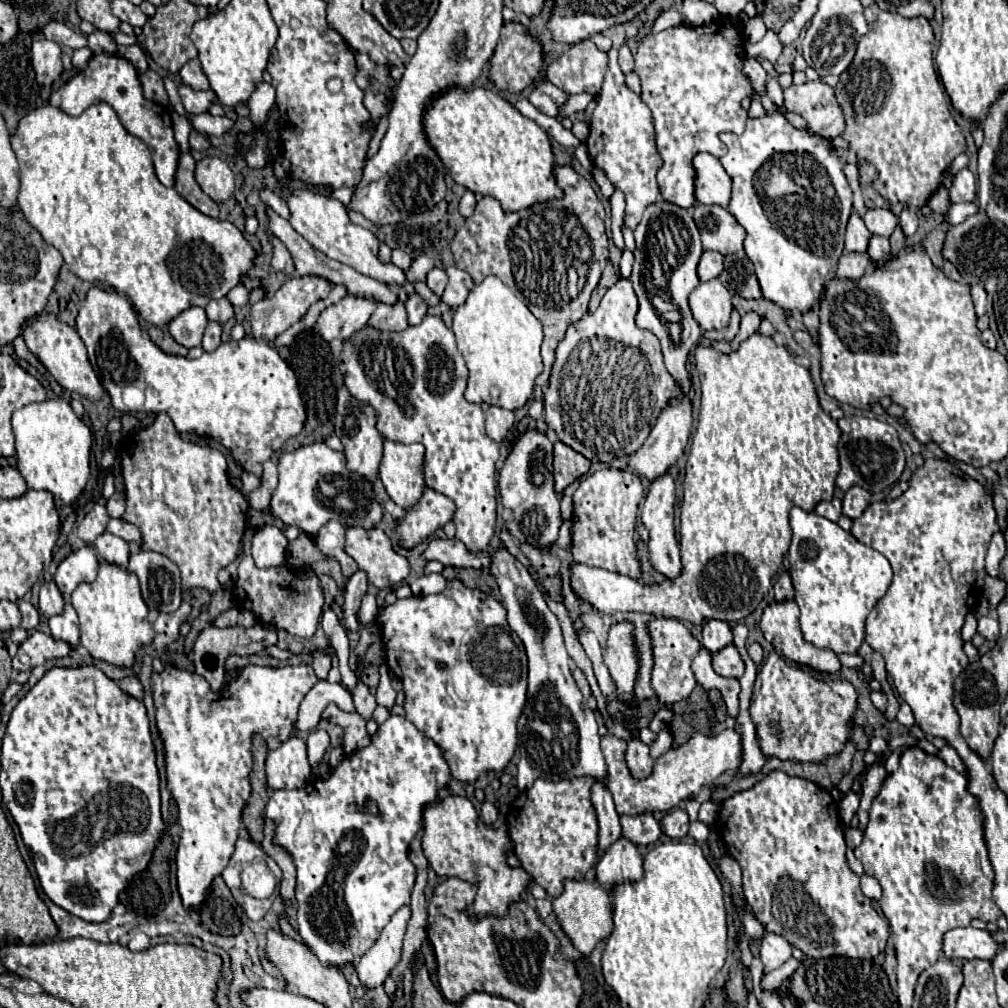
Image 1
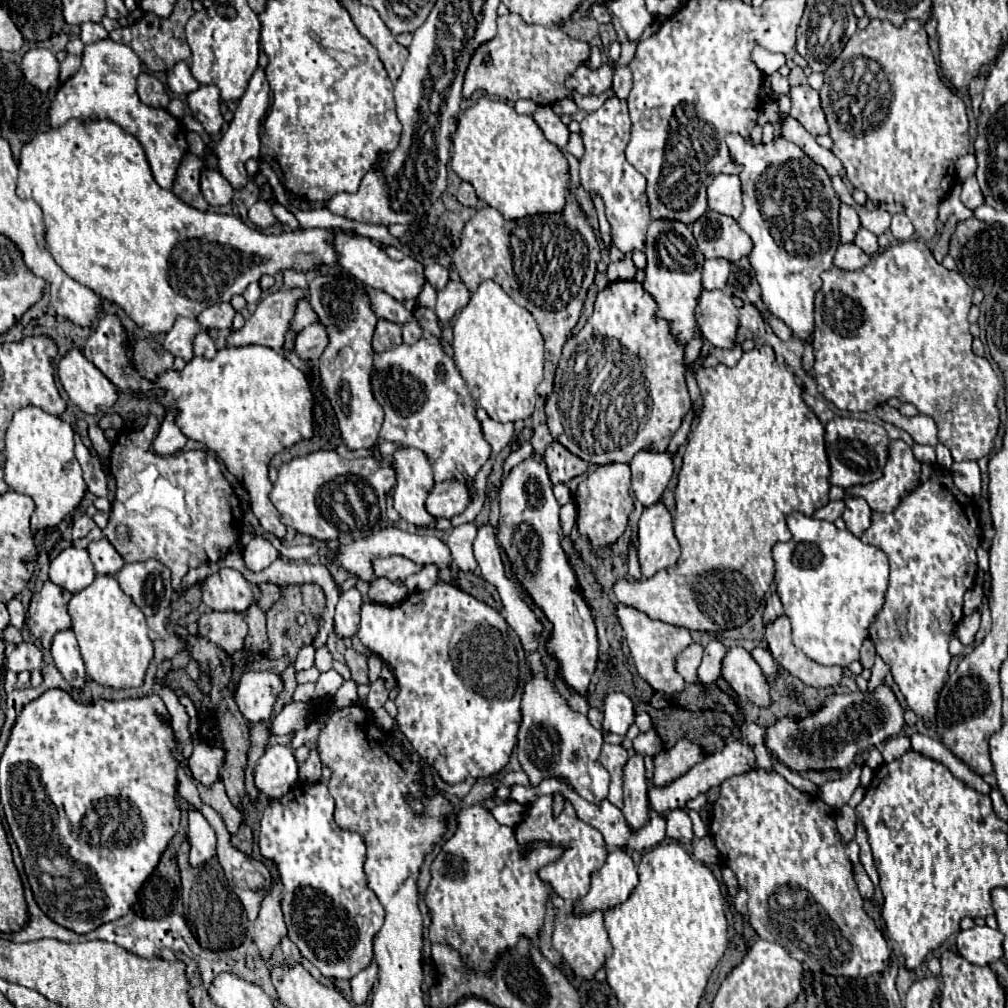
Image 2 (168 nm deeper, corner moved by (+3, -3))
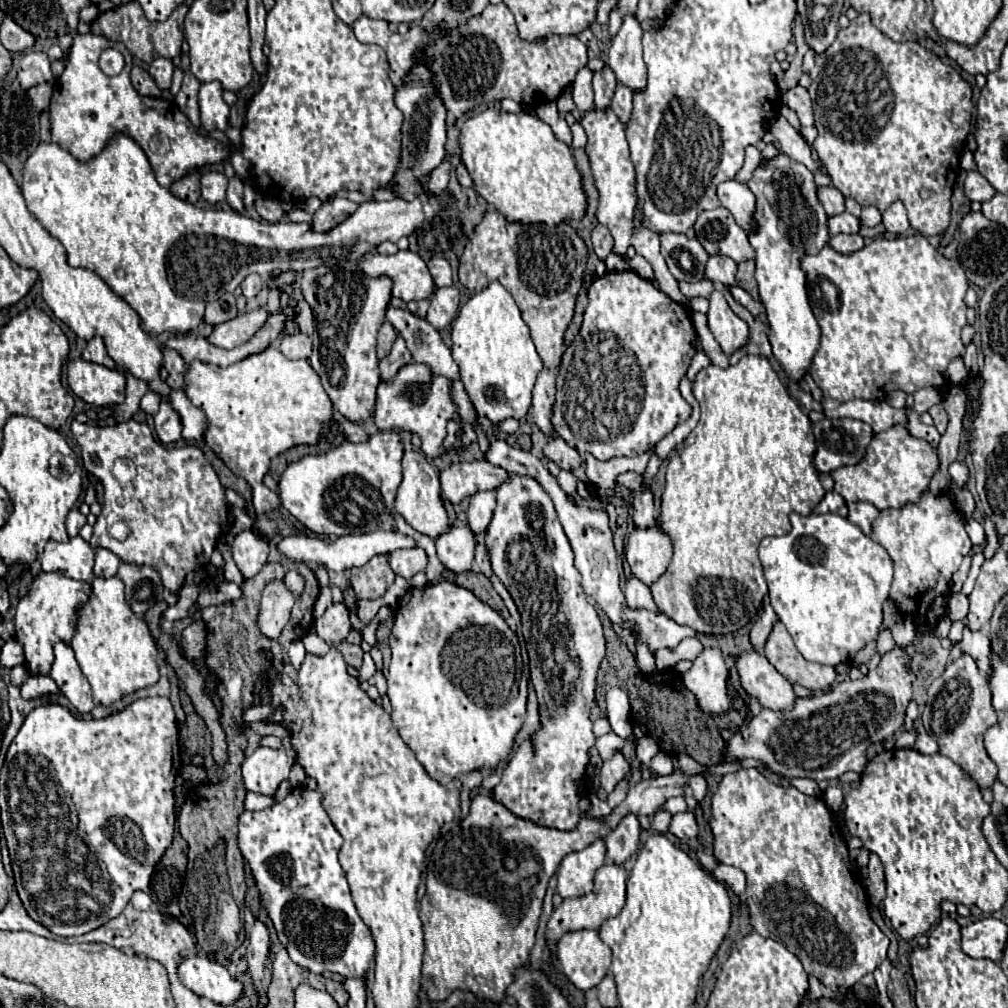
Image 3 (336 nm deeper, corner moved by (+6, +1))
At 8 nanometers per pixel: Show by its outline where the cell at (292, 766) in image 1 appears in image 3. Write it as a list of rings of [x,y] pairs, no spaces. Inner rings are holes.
[[[258,747],[246,761],[242,763],[242,781],[248,791],[256,791],[262,795],[274,795],[278,785],[288,779],[290,759],[284,749]]]

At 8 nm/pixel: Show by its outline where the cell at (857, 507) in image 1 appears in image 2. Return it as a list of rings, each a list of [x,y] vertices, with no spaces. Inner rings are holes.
[[[849,497],[845,499],[845,511],[843,511],[843,521],[847,523],[847,529],[861,537],[863,531],[871,525],[871,509],[865,499],[861,497]]]

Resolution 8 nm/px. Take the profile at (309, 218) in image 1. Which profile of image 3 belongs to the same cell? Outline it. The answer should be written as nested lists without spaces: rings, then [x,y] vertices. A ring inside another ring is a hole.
[[[398,251],[396,255],[366,253],[358,259],[358,267],[374,279],[390,277],[394,283],[392,297],[404,301],[430,297],[436,289],[424,259],[412,251]]]

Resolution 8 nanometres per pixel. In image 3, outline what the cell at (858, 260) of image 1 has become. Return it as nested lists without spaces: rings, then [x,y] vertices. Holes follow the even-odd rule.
[[[832,235],[830,239],[830,247],[836,251],[836,253],[842,253],[842,255],[852,255],[856,251],[860,251],[864,247],[864,239],[860,235]]]

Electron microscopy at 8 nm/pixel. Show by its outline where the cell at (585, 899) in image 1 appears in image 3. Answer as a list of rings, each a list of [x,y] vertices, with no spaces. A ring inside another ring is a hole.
[[[594,929],[572,931],[560,937],[556,945],[558,961],[564,975],[582,991],[596,987],[612,961],[612,951]]]

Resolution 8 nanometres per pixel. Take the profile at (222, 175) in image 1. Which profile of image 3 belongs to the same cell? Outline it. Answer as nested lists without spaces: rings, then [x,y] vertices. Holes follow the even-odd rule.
[[[212,171],[202,175],[202,199],[208,203],[224,201],[228,187],[228,177],[220,171]]]

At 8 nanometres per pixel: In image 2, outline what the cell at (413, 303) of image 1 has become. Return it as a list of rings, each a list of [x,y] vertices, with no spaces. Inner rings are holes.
[[[411,321],[411,323],[405,323],[403,325],[403,343],[417,343],[417,339],[421,339],[423,331],[419,327],[419,323]]]

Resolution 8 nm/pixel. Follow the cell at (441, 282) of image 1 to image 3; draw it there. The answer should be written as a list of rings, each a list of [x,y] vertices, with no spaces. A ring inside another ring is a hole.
[[[430,259],[428,269],[430,269],[432,277],[434,277],[436,287],[452,285],[452,269],[450,269],[450,263],[446,259]]]

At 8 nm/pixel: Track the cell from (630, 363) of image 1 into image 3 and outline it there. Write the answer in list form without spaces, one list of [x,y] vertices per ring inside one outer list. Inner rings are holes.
[[[608,271],[604,277],[596,279],[590,289],[588,289],[588,309],[584,313],[584,321],[580,327],[580,333],[576,335],[576,339],[566,347],[566,353],[562,355],[562,365],[558,371],[558,379],[556,379],[556,403],[552,407],[552,425],[554,431],[570,445],[574,447],[580,455],[592,453],[596,459],[606,461],[612,457],[636,457],[642,455],[646,451],[652,451],[676,425],[680,425],[682,421],[686,421],[690,417],[692,407],[682,399],[680,391],[678,391],[678,383],[680,379],[686,375],[688,365],[694,357],[694,349],[692,349],[692,341],[694,341],[694,329],[692,329],[692,319],[690,319],[690,311],[686,311],[686,307],[682,307],[680,303],[672,301],[666,293],[662,293],[654,283],[642,279],[640,275],[636,275],[634,271]],[[580,405],[586,405],[586,419],[578,421],[576,419],[576,409]]]

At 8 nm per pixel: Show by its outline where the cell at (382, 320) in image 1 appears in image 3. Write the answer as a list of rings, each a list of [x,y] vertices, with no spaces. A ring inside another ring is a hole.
[[[384,321],[384,325],[382,325],[380,331],[378,331],[378,359],[386,357],[386,355],[390,353],[396,335],[398,335],[396,329],[394,329],[388,321]]]

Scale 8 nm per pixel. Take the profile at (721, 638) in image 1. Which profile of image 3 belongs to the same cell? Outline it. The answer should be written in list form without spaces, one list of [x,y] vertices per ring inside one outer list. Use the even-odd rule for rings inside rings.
[[[716,647],[704,651],[692,661],[692,667],[682,675],[684,685],[696,695],[698,705],[706,713],[724,713],[730,707],[726,695],[728,667],[724,655]]]

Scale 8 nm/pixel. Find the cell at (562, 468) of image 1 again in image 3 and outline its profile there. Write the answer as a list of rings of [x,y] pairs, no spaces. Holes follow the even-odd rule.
[[[552,437],[546,443],[544,455],[546,455],[546,459],[554,461],[560,469],[566,469],[566,471],[574,471],[576,467],[580,467],[584,463],[580,453],[574,447],[566,445],[566,441],[560,439],[560,437]]]

